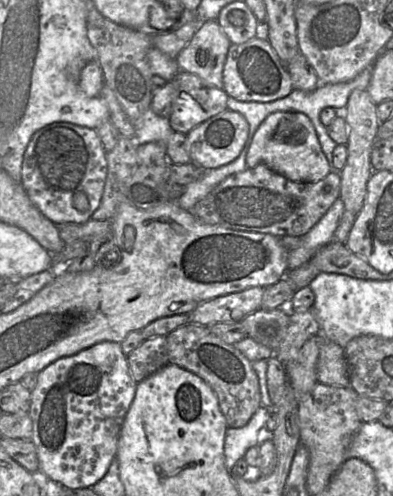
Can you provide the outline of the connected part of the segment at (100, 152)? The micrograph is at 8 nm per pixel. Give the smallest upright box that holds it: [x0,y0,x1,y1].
[20,122,107,225]

